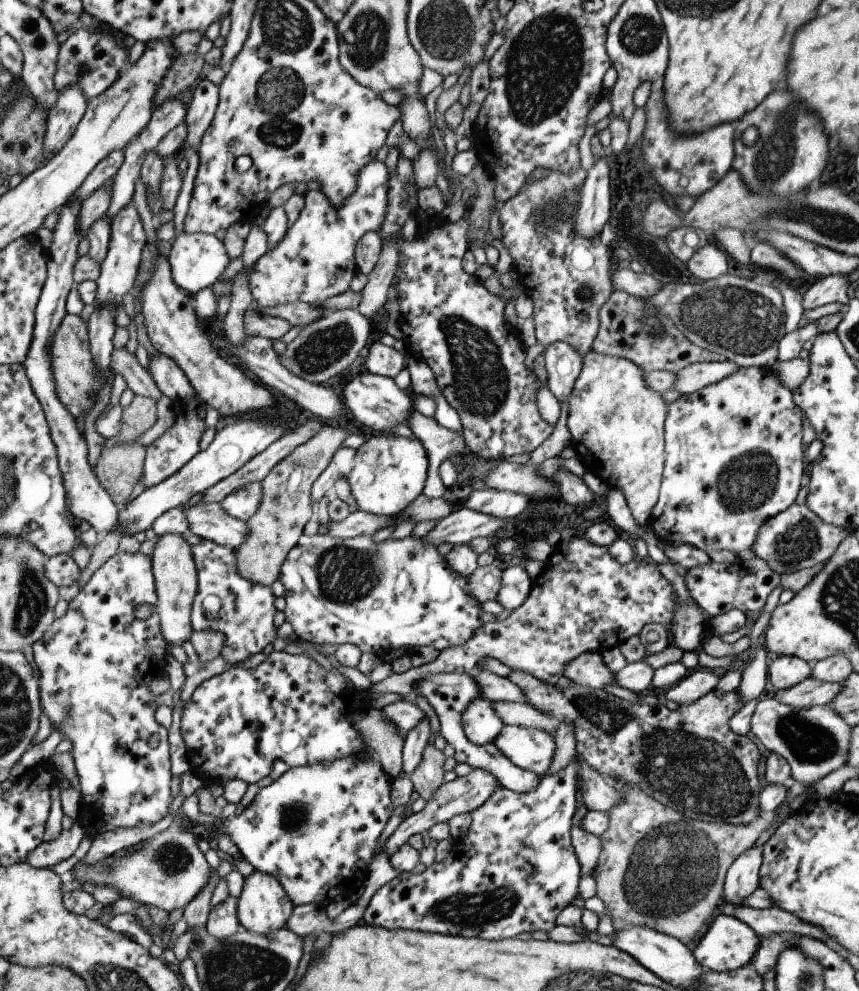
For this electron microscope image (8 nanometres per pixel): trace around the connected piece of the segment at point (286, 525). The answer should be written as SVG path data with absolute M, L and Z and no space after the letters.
M323 425L316 435L291 450L260 480L261 503L257 512L244 521L247 527L245 542L234 550L238 573L242 577L264 587L270 587L278 579L279 565L302 534L303 525L310 520L310 488L348 435L348 431L337 425Z

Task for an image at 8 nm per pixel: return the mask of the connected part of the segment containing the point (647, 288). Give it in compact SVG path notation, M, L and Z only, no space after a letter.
M614 267L611 273L610 281L612 282L613 290L617 289L629 296L640 299L651 296L657 289L663 286L644 272L635 274L631 269L619 268L618 270L616 267Z

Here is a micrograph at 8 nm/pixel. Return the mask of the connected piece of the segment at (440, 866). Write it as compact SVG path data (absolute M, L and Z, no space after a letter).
M577 756L569 761L563 770L554 772L550 775L542 775L538 785L531 789L529 792L516 793L509 789L495 788L491 793L491 796L487 797L487 800L475 810L470 812L471 822L465 832L465 835L452 843L451 850L447 853L447 856L443 861L433 861L431 865L425 867L422 873L414 875L411 872L398 873L390 881L387 881L381 888L378 888L373 896L369 899L367 906L362 914L363 922L366 925L372 927L384 928L387 930L412 930L428 933L439 933L448 935L457 935L465 938L479 937L488 941L498 941L501 939L508 939L521 932L535 932L535 930L543 930L546 933L556 925L556 916L563 912L564 908L573 903L579 903L578 901L578 880L582 875L578 860L574 855L573 847L570 843L570 830L572 822L576 820L579 812L577 811L577 804L575 804L575 786L577 786L578 776L576 773Z

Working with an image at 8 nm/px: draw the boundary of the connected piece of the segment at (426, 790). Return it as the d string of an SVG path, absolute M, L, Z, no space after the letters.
M427 744L423 749L421 760L408 776L412 782L412 790L427 802L436 788L443 783L443 761L448 752L435 749Z

